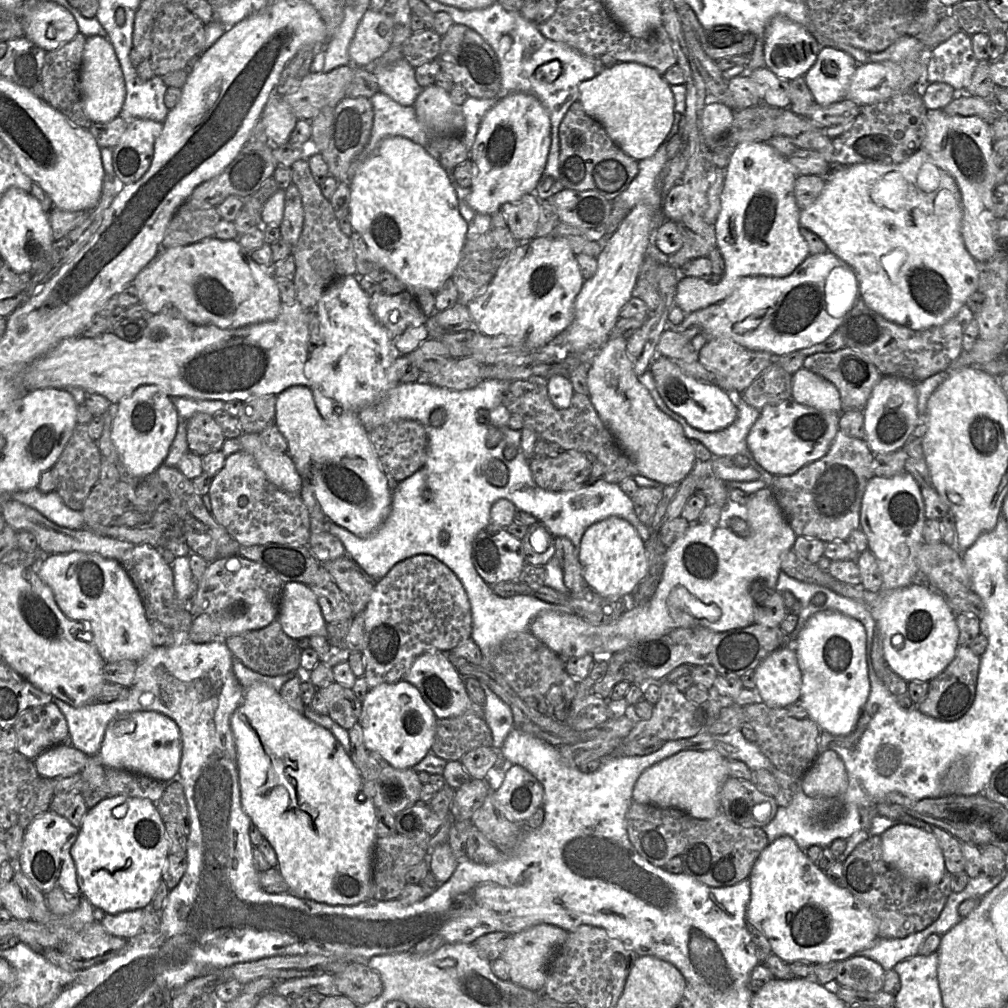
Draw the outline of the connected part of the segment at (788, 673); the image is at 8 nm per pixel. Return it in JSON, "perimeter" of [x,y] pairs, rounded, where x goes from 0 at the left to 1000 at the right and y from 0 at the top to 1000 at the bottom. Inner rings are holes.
{"perimeter":[[[787,641],[763,649],[749,668],[750,684],[762,700],[782,702],[795,693],[796,669]]]}

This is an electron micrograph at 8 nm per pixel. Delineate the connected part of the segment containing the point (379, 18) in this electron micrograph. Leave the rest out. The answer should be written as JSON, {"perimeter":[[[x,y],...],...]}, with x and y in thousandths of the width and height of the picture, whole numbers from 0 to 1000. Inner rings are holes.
{"perimeter":[[[367,8],[360,15],[345,53],[348,63],[357,66],[369,66],[387,47],[391,24],[382,8],[371,11]]]}

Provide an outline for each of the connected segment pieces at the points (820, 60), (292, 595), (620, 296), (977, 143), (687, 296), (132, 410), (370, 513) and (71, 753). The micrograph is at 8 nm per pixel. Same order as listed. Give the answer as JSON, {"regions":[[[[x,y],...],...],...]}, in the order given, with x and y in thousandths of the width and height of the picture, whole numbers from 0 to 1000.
{"regions":[[[[815,46],[809,63],[798,74],[808,102],[820,105],[838,98],[850,65],[848,59],[835,49]]],[[[287,577],[282,580],[275,614],[289,633],[324,633],[325,618],[319,610],[313,589],[303,579]]],[[[634,201],[623,209],[612,228],[597,240],[591,270],[585,277],[580,278],[570,297],[569,316],[562,327],[552,333],[550,341],[565,344],[566,351],[582,346],[596,346],[604,337],[615,315],[616,307],[627,295],[643,245],[647,219],[649,219],[647,206]]],[[[936,108],[920,109],[918,135],[914,146],[947,178],[954,196],[954,234],[956,242],[969,260],[981,259],[992,246],[986,212],[988,164],[983,123],[970,115],[940,114]]],[[[761,141],[734,142],[726,151],[719,167],[715,206],[708,221],[710,242],[719,259],[719,271],[712,281],[690,275],[676,274],[670,291],[669,303],[681,312],[719,298],[740,275],[784,273],[803,253],[803,245],[794,230],[794,210],[789,191],[791,172],[781,156]]],[[[143,382],[114,402],[110,437],[126,466],[143,474],[163,460],[177,422],[177,409],[169,394],[155,382]]],[[[291,383],[275,392],[273,422],[285,437],[286,450],[301,479],[310,485],[327,517],[355,532],[371,529],[383,517],[389,503],[387,475],[379,465],[355,408],[342,408],[334,416],[324,418],[317,412],[309,386]]],[[[57,739],[42,746],[34,757],[40,770],[56,773],[80,767],[87,751],[72,740]]]]}

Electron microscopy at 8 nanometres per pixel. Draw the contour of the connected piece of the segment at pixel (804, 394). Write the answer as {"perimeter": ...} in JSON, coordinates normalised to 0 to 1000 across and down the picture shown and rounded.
{"perimeter":[[[798,364],[787,371],[785,396],[812,407],[830,411],[835,409],[830,385],[824,379]]]}

